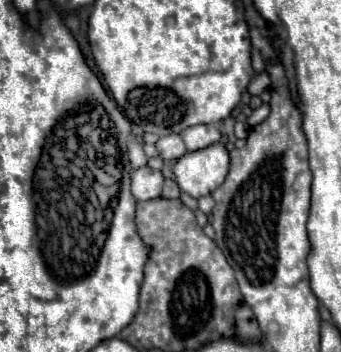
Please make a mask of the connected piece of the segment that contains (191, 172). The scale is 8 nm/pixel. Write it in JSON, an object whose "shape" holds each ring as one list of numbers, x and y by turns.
{"shape":[[224,143,186,153,182,159,178,159,174,167,176,183,184,193,194,199,206,197,224,183,228,165,230,159]]}

